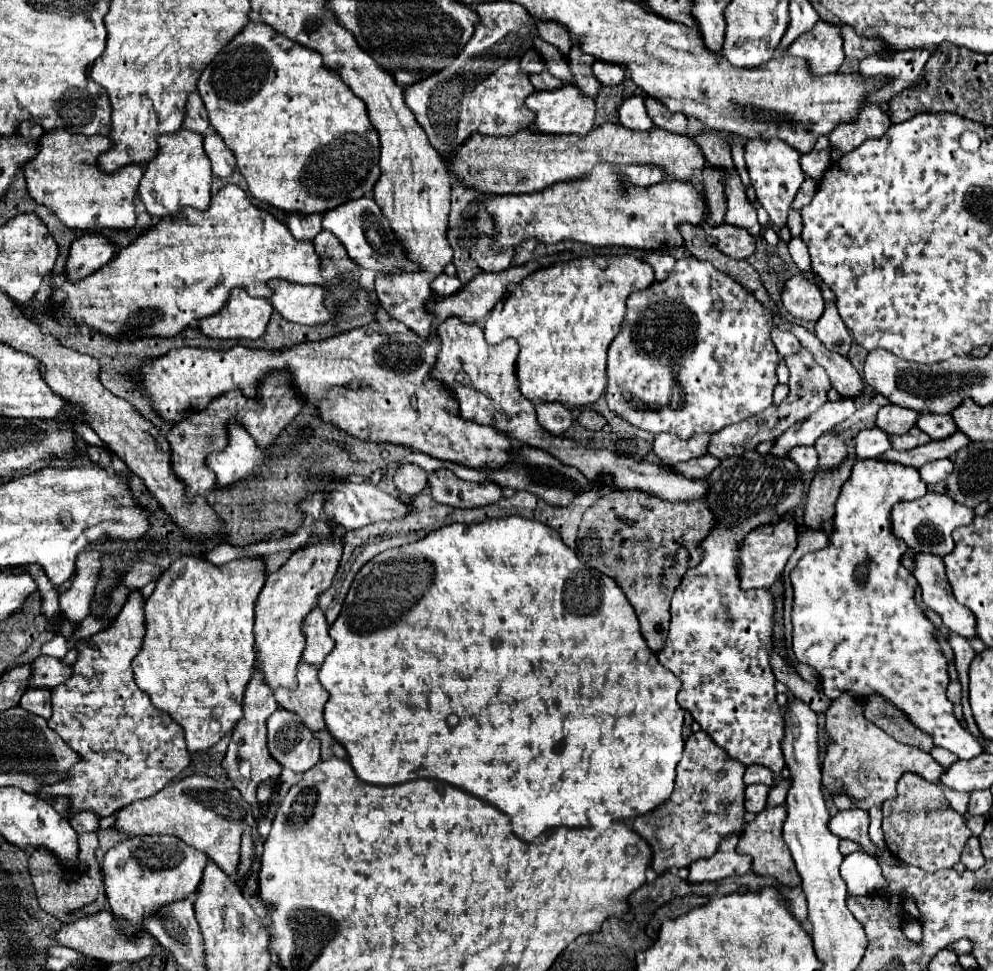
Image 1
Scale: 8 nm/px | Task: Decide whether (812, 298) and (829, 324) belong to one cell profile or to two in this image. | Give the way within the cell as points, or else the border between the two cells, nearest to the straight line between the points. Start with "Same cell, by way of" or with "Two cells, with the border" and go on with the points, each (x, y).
Two cells, with the border (816, 322), (822, 316), (822, 313), (825, 309), (825, 301), (818, 281)

